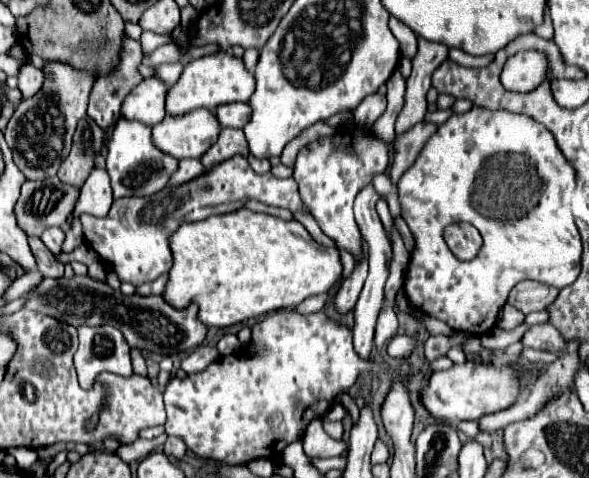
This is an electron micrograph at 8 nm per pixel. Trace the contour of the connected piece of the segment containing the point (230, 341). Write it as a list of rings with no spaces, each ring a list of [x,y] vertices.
[[[223,335],[221,337],[221,341],[217,343],[217,351],[219,351],[219,355],[223,355],[223,357],[227,357],[227,355],[235,355],[235,351],[239,351],[241,349],[241,343],[239,343],[239,339],[237,339],[237,335]]]

